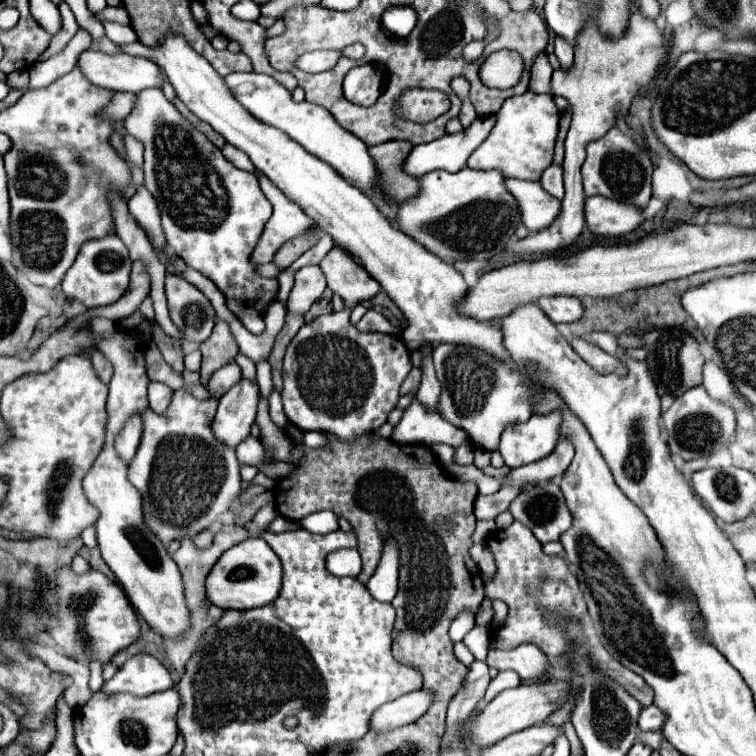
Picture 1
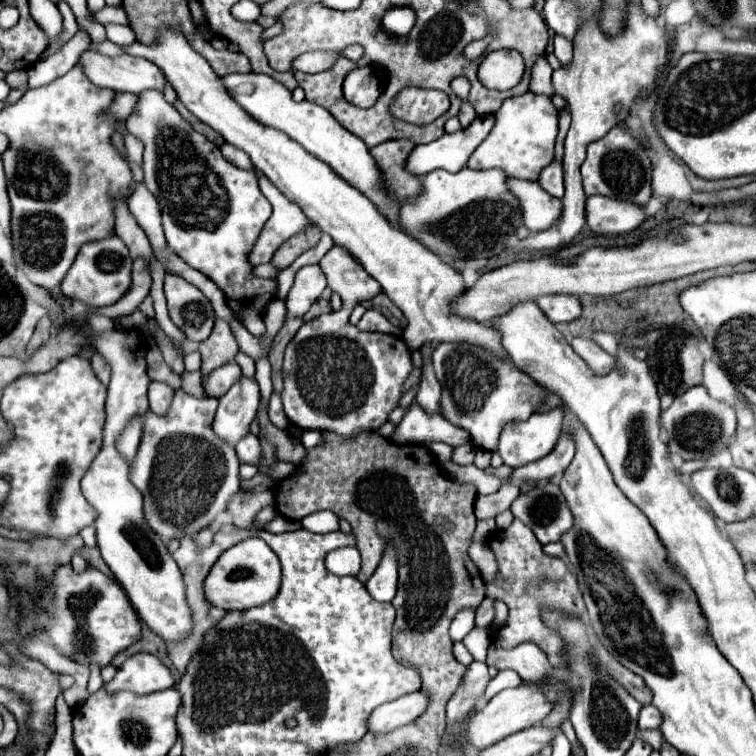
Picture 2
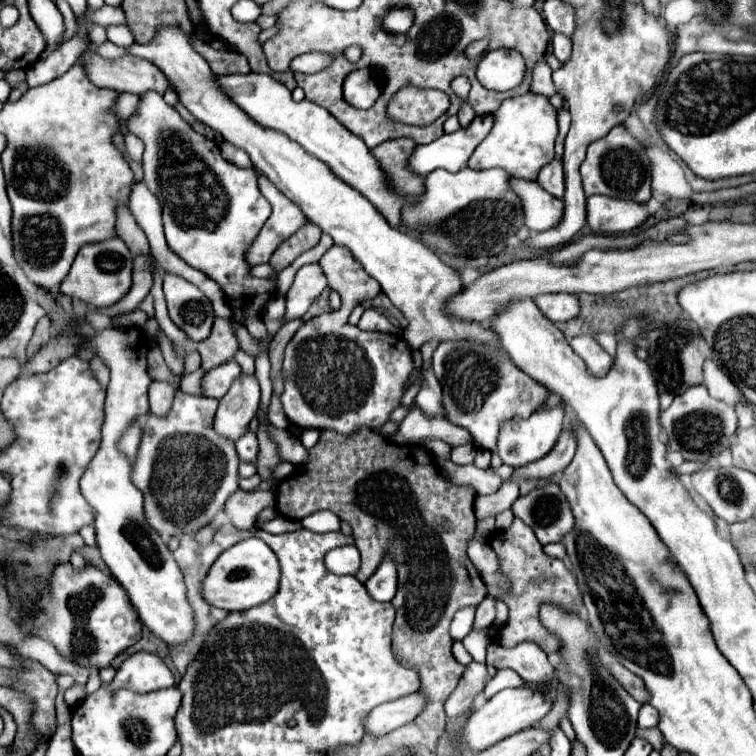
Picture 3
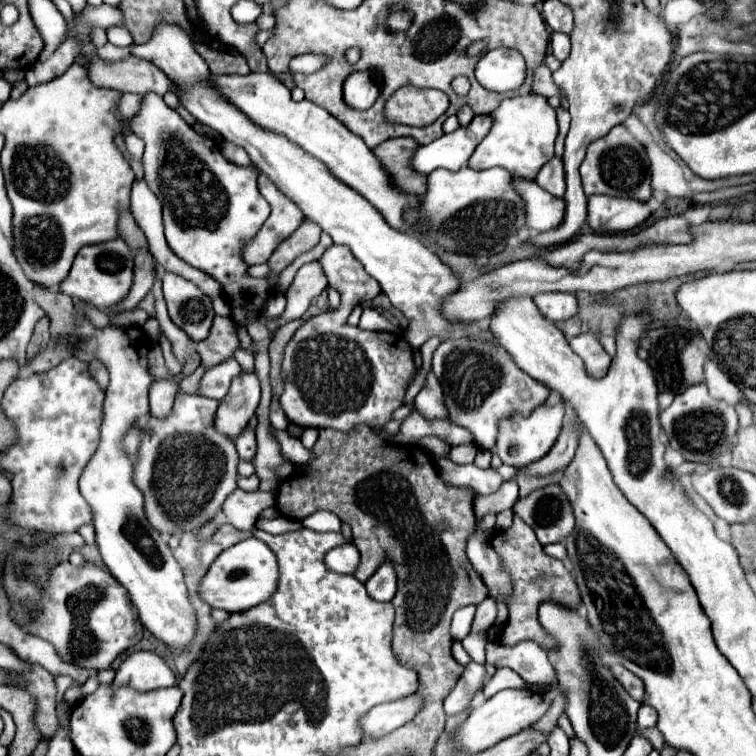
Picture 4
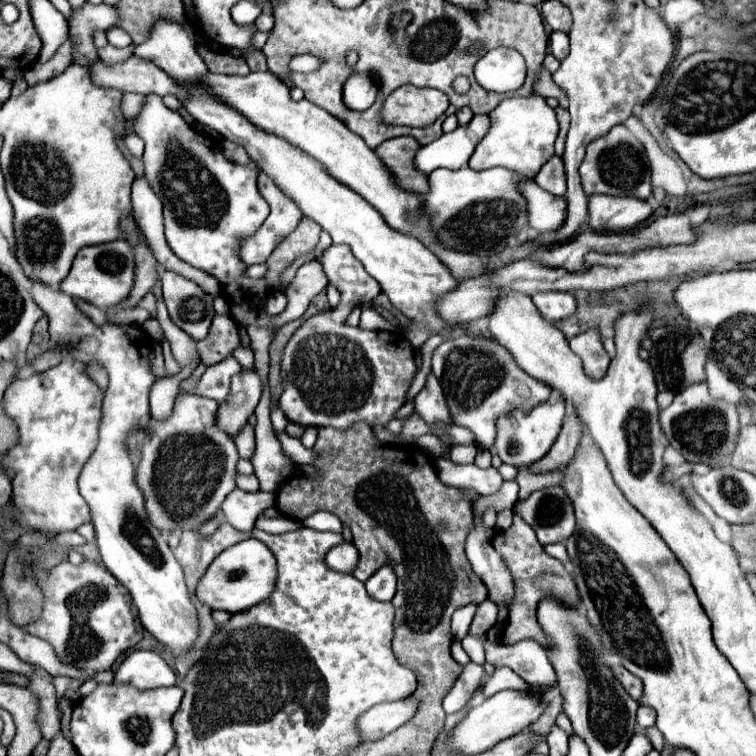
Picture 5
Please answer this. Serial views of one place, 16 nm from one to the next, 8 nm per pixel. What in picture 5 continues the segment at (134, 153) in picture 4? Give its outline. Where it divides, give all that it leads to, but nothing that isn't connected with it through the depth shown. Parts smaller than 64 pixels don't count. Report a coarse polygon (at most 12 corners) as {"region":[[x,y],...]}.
{"region":[[136,134],[124,138],[134,158],[142,158],[144,142]]}

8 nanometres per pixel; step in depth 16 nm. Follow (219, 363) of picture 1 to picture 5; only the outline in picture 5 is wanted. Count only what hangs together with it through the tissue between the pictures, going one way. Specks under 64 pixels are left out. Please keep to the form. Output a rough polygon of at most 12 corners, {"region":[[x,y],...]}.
{"region":[[214,316],[198,342],[204,366],[232,356],[240,344],[232,316]]}

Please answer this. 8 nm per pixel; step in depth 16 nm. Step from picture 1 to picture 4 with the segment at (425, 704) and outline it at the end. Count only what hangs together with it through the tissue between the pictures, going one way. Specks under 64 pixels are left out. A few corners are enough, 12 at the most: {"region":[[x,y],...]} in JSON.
{"region":[[410,694],[378,704],[360,722],[364,736],[386,736],[410,722],[424,700]]}

